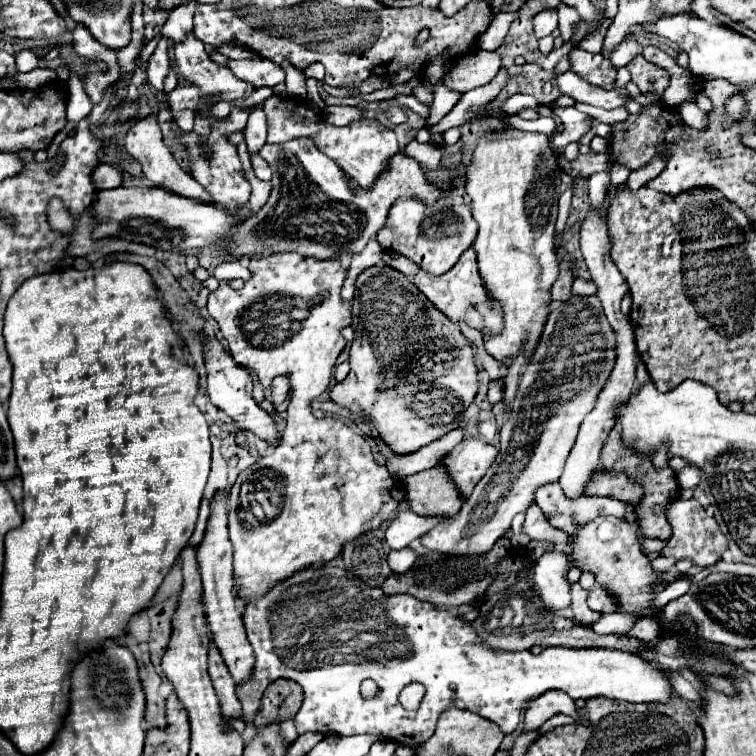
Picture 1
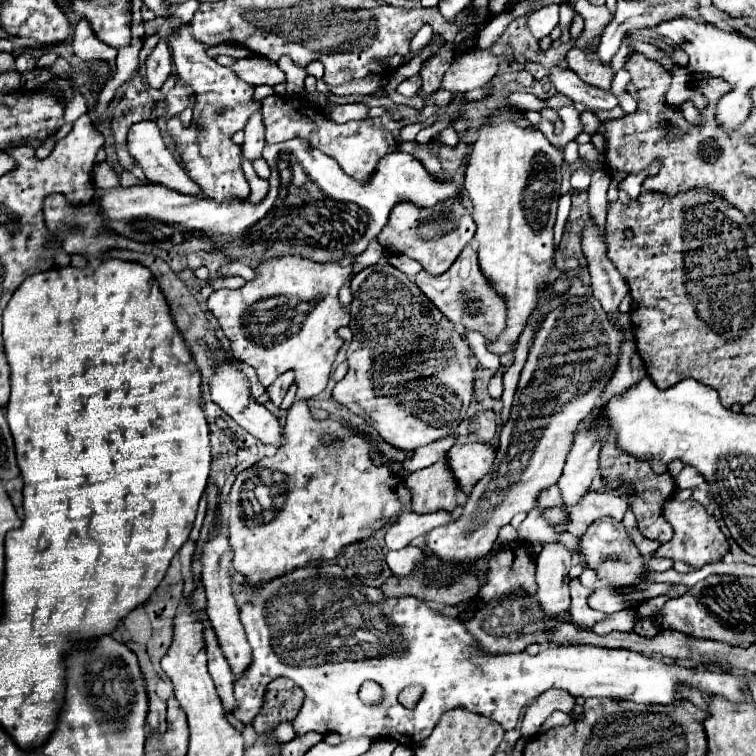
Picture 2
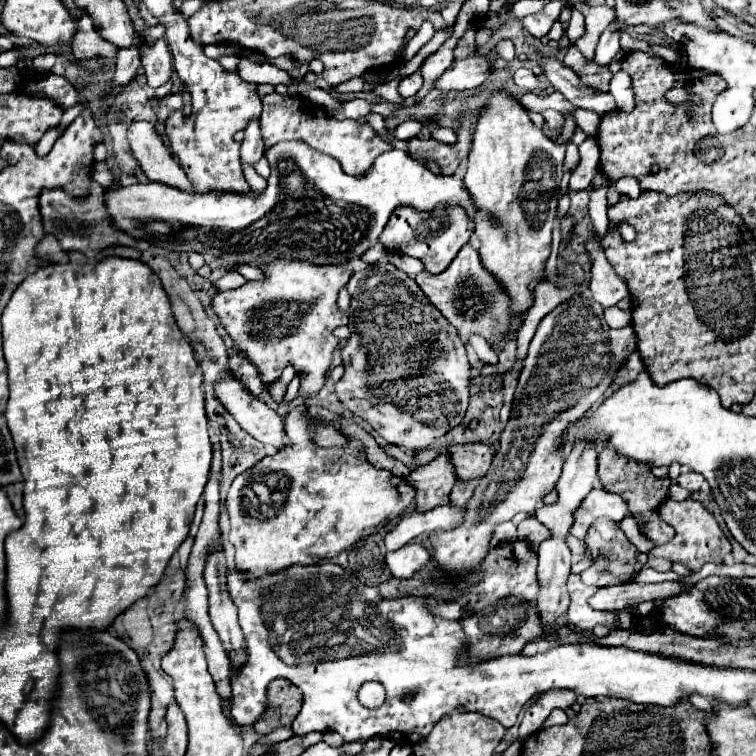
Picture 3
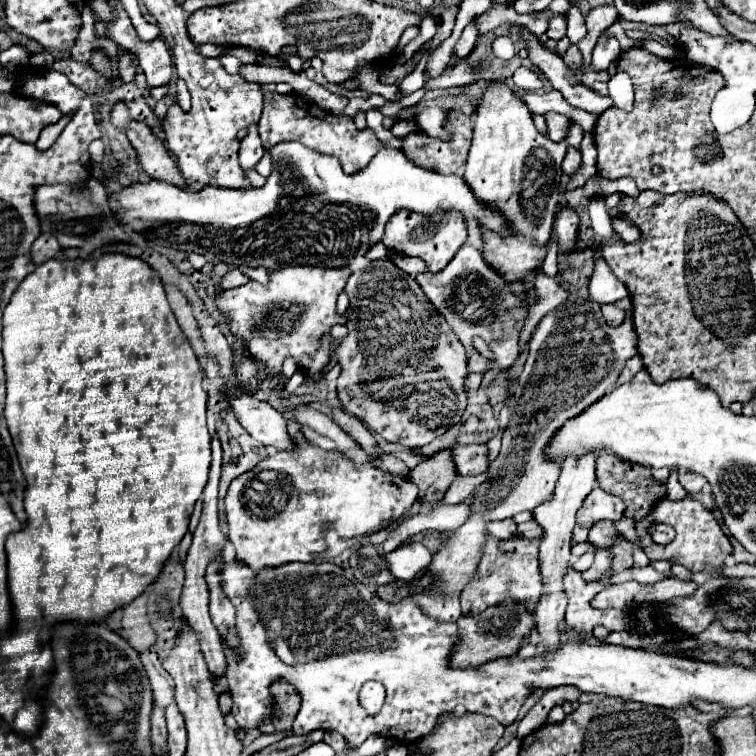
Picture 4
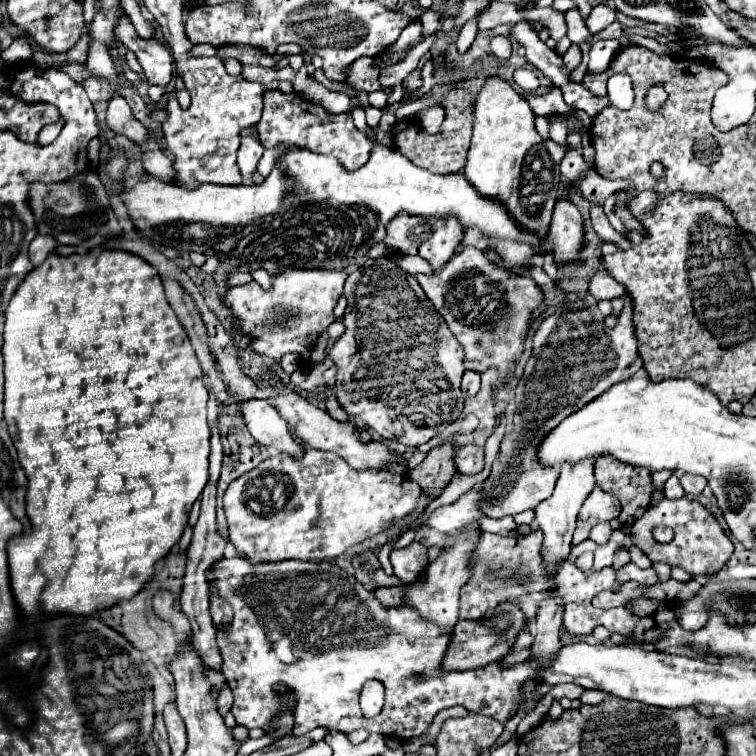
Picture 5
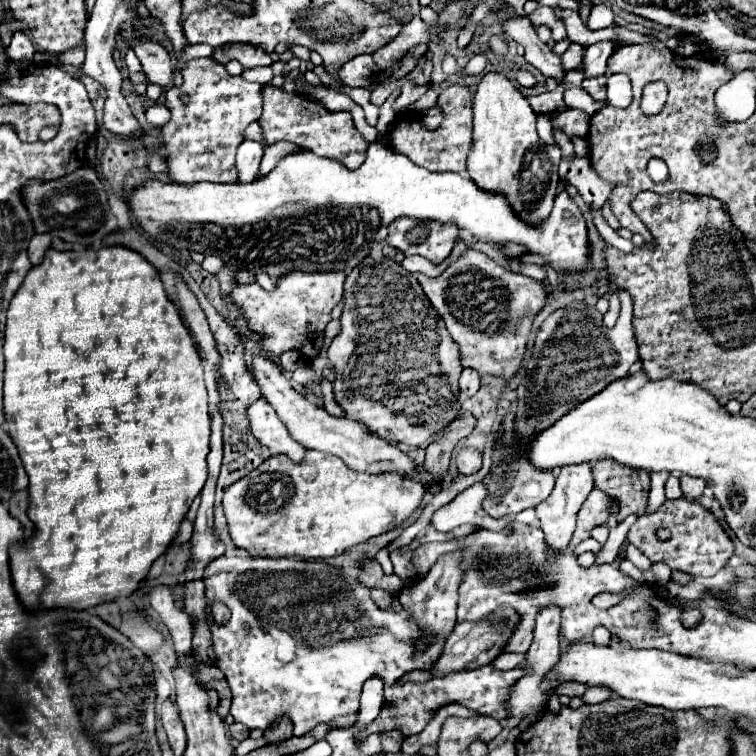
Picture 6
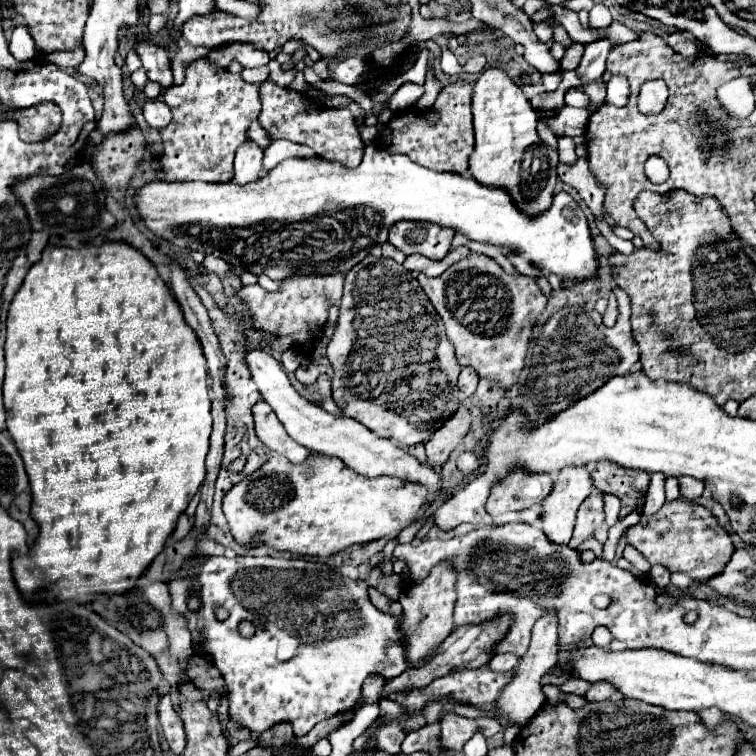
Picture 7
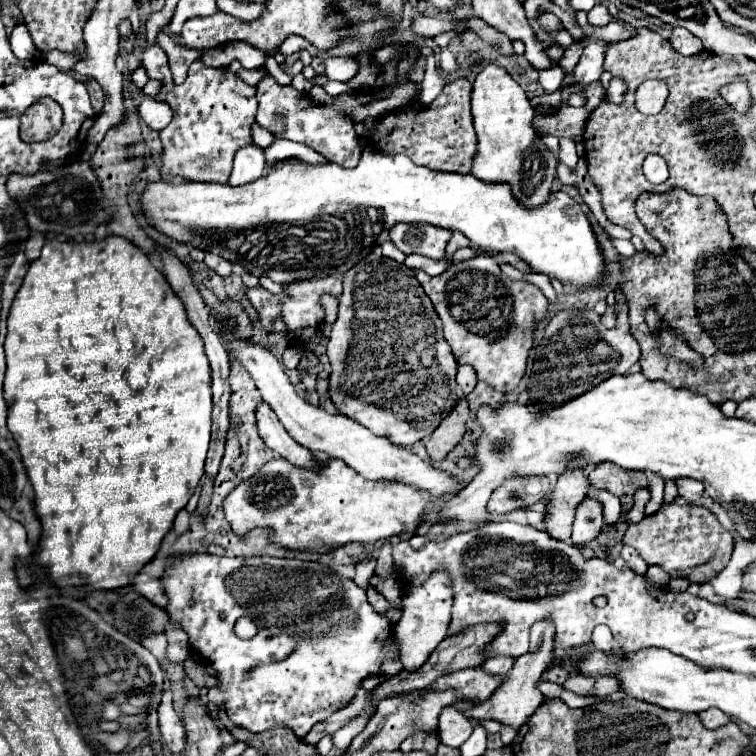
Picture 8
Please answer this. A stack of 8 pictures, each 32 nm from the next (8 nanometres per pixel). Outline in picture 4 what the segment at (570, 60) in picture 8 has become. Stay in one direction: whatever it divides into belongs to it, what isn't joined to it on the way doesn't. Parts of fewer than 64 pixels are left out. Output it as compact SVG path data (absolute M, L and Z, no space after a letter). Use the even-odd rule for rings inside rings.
M572 44L572 46L568 48L568 52L564 54L564 62L566 62L566 66L572 68L572 70L576 70L576 68L582 64L582 54L580 54L580 50L578 50L576 44Z

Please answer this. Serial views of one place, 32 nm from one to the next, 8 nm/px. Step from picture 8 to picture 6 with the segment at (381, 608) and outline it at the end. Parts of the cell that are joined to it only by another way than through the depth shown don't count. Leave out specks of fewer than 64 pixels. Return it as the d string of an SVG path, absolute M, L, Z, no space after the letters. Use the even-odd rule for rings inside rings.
M370 590L370 594L372 594L372 600L378 604L378 608L382 608L382 610L390 610L392 608L394 598L388 592L384 592L384 590Z

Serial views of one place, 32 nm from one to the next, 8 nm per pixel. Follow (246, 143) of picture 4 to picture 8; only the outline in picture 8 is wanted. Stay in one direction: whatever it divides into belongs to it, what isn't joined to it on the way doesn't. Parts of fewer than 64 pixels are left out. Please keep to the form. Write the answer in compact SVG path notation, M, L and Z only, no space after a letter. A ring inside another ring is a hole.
M244 146L234 156L234 168L230 174L230 186L244 186L258 180L264 174L264 150L258 146Z

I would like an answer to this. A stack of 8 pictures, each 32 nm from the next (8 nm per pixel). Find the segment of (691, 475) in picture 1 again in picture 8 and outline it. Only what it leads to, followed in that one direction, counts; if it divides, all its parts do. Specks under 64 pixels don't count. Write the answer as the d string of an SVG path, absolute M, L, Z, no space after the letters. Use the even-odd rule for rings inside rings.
M678 478L678 480L676 480L676 488L678 488L678 494L680 494L688 504L694 504L694 502L704 494L702 482L696 482L696 480L690 480L690 478Z

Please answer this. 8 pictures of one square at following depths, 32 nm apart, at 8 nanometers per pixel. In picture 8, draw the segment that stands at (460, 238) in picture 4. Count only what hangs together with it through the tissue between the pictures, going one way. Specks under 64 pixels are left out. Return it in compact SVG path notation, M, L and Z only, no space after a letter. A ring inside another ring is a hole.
M394 226L390 230L390 240L404 254L420 254L432 260L444 258L444 248L450 238L450 230L440 230L438 226Z

